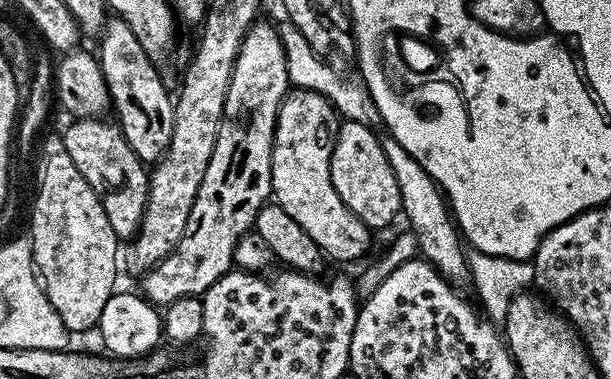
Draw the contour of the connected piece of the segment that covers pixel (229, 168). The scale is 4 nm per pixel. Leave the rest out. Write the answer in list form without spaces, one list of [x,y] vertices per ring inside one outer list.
[[[262,19],[256,20],[252,23],[250,29],[247,30],[245,38],[241,41],[241,49],[237,53],[237,59],[233,65],[233,73],[229,81],[229,93],[225,93],[225,109],[221,117],[217,141],[213,145],[213,157],[209,157],[209,169],[205,169],[205,177],[201,177],[201,189],[197,189],[197,201],[193,201],[193,210],[189,212],[189,221],[185,221],[185,233],[181,233],[181,241],[175,243],[169,254],[166,255],[162,261],[159,262],[153,270],[146,272],[146,274],[142,276],[143,288],[141,288],[141,291],[150,302],[156,305],[166,305],[173,301],[177,301],[181,297],[202,297],[209,289],[209,285],[213,285],[213,281],[217,281],[226,271],[232,270],[235,261],[235,246],[237,245],[237,241],[246,231],[250,231],[254,228],[257,213],[272,198],[271,158],[273,157],[273,141],[275,140],[277,113],[281,109],[283,98],[287,96],[290,87],[289,73],[286,72],[285,49],[282,47],[278,28],[274,24],[271,25],[267,21],[262,21]]]

